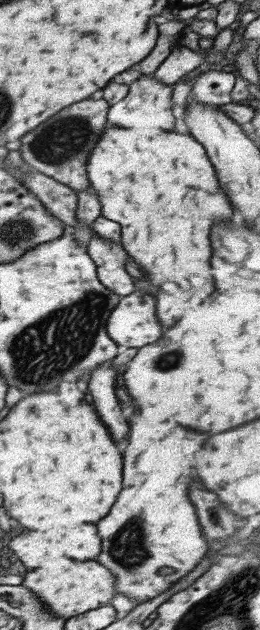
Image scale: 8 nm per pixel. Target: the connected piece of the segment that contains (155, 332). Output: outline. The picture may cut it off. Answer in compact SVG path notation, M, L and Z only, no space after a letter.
M140 290L124 296L107 321L108 335L121 349L157 342L162 337L162 329L156 299Z

